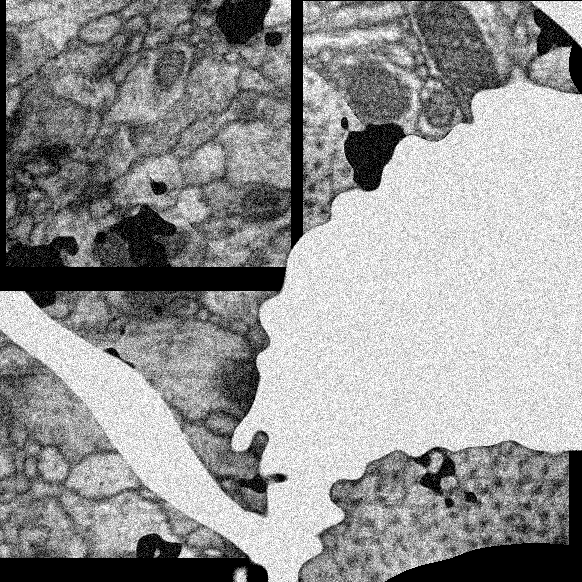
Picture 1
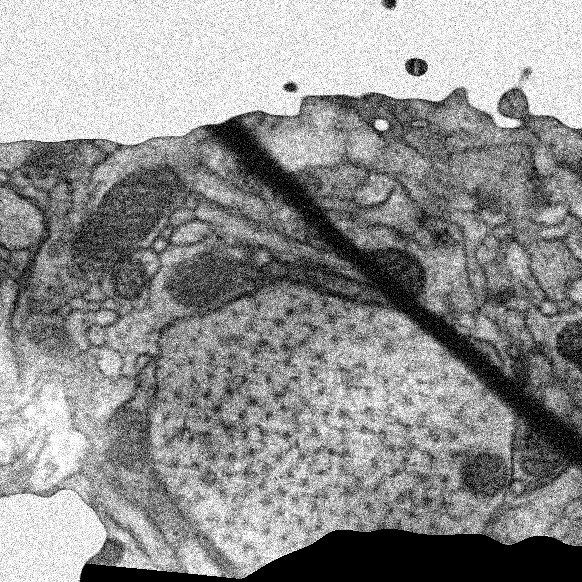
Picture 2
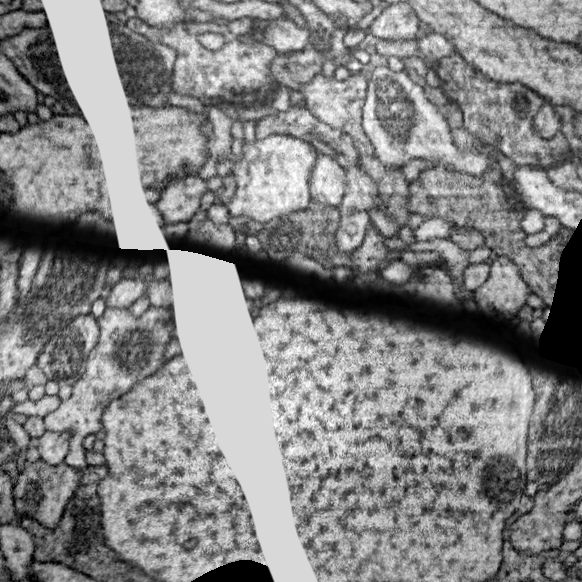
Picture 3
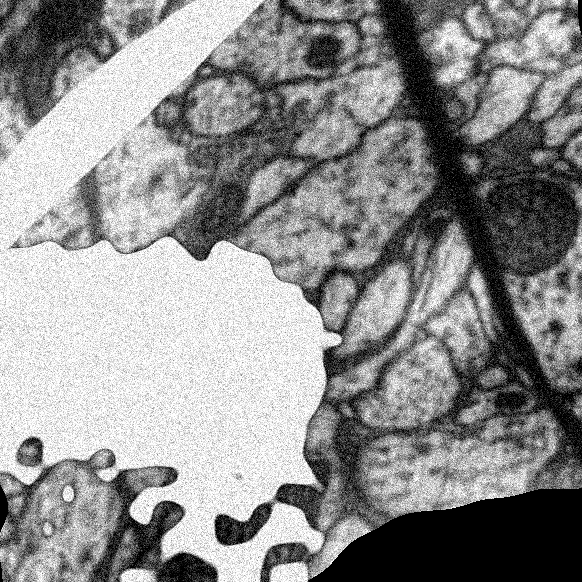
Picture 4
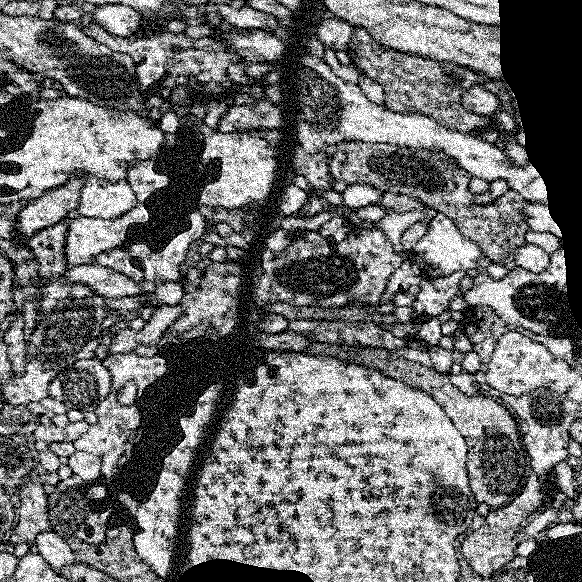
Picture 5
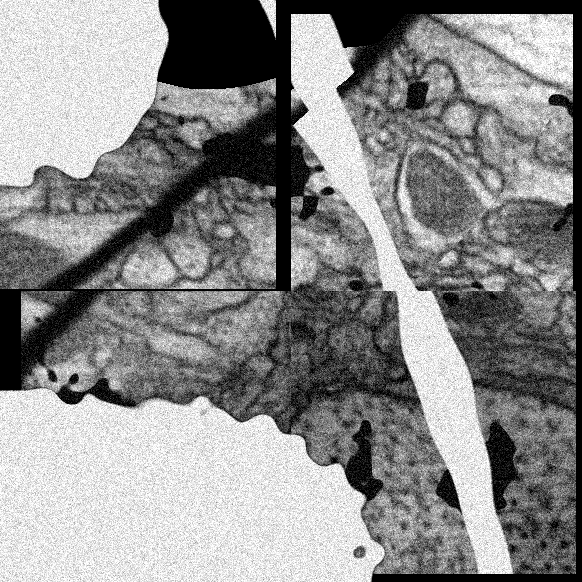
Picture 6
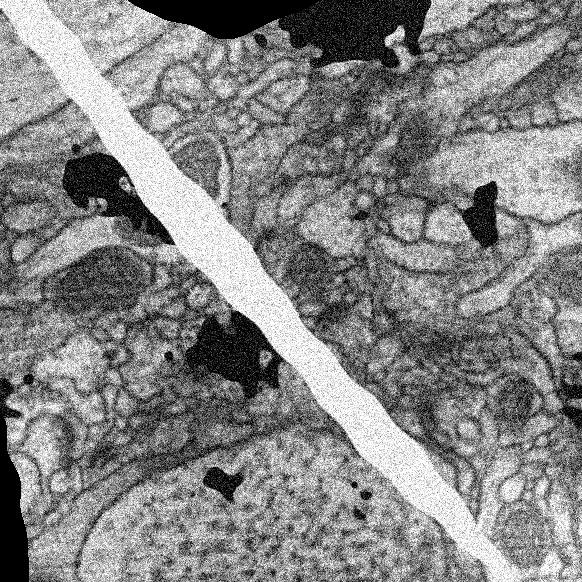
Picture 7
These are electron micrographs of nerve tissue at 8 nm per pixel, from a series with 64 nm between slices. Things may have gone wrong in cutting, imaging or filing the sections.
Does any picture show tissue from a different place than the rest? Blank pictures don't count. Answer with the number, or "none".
4

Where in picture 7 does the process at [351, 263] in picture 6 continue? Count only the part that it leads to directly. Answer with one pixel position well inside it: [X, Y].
[308, 189]

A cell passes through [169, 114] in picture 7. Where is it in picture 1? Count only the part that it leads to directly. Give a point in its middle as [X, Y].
[96, 32]

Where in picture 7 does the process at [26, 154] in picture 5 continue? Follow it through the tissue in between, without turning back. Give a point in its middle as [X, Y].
[542, 174]

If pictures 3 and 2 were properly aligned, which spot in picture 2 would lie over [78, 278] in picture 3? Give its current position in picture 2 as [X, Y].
[134, 218]

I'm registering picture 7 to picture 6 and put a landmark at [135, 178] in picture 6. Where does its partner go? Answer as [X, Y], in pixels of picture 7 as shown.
[464, 100]

